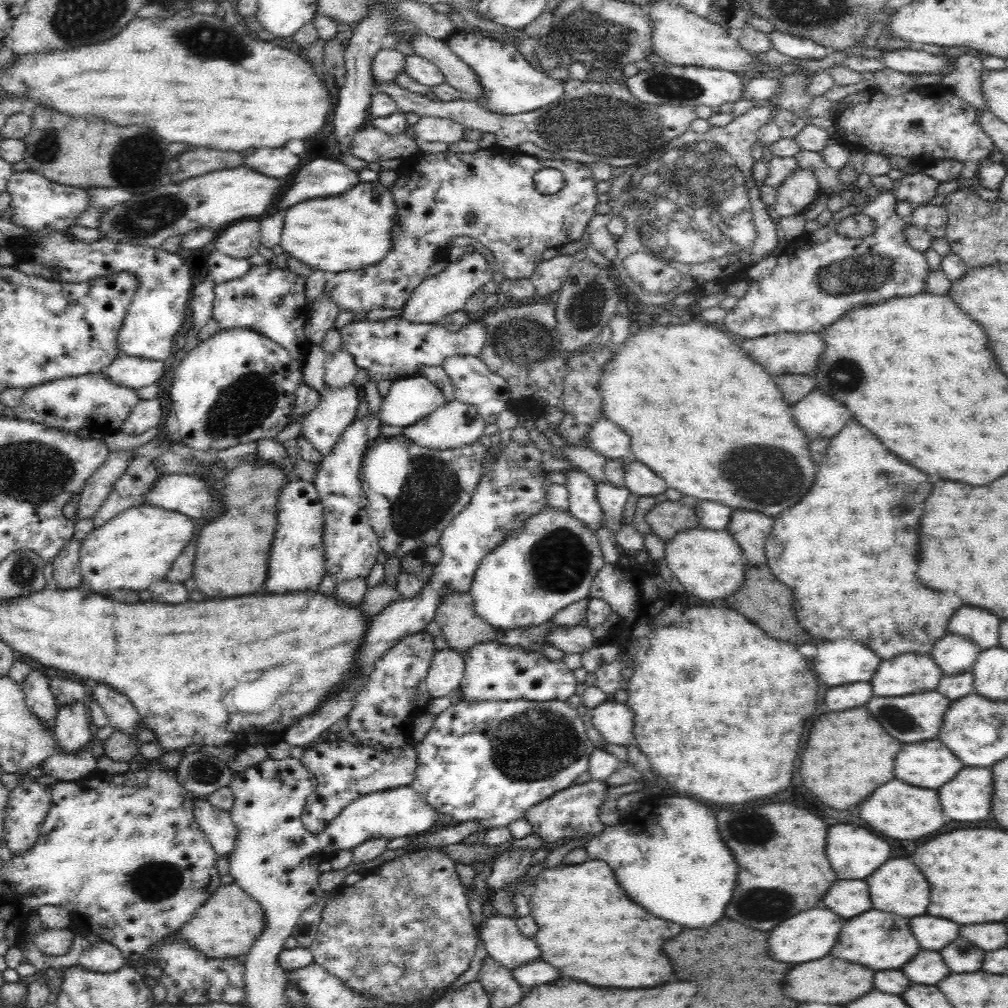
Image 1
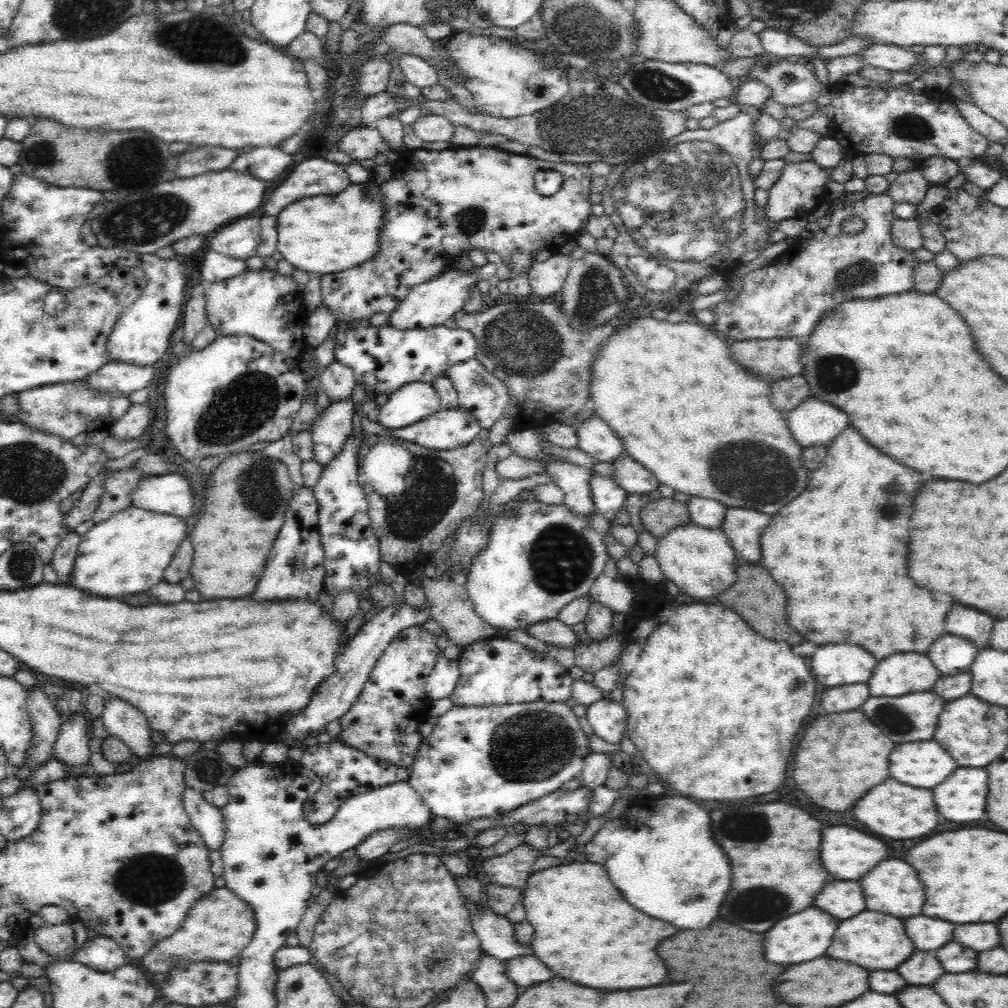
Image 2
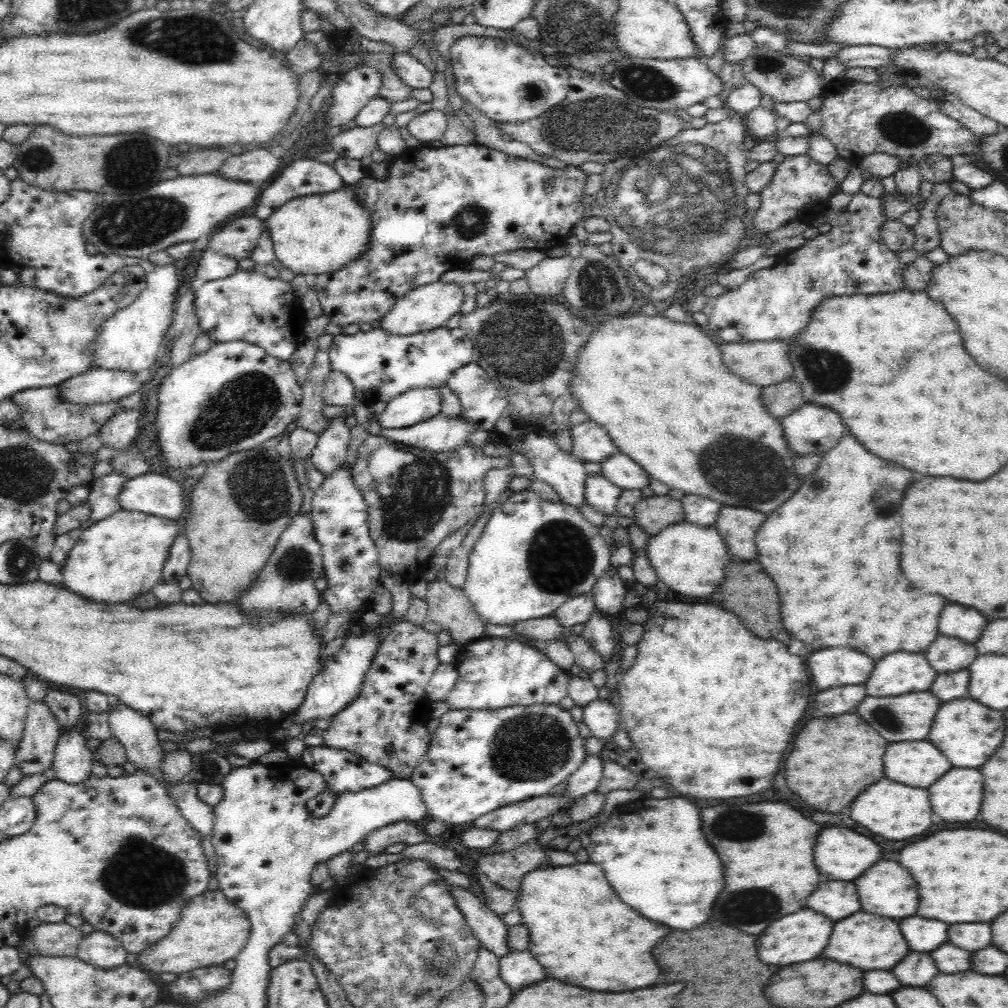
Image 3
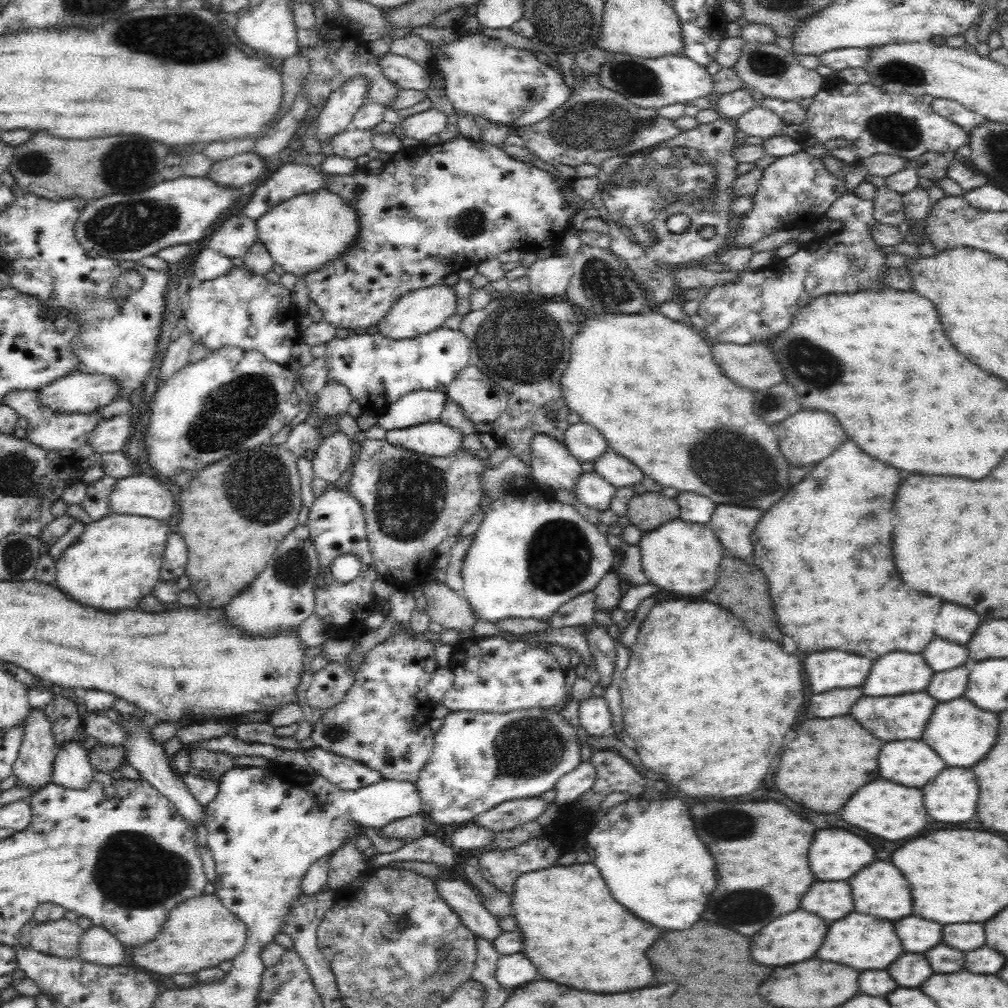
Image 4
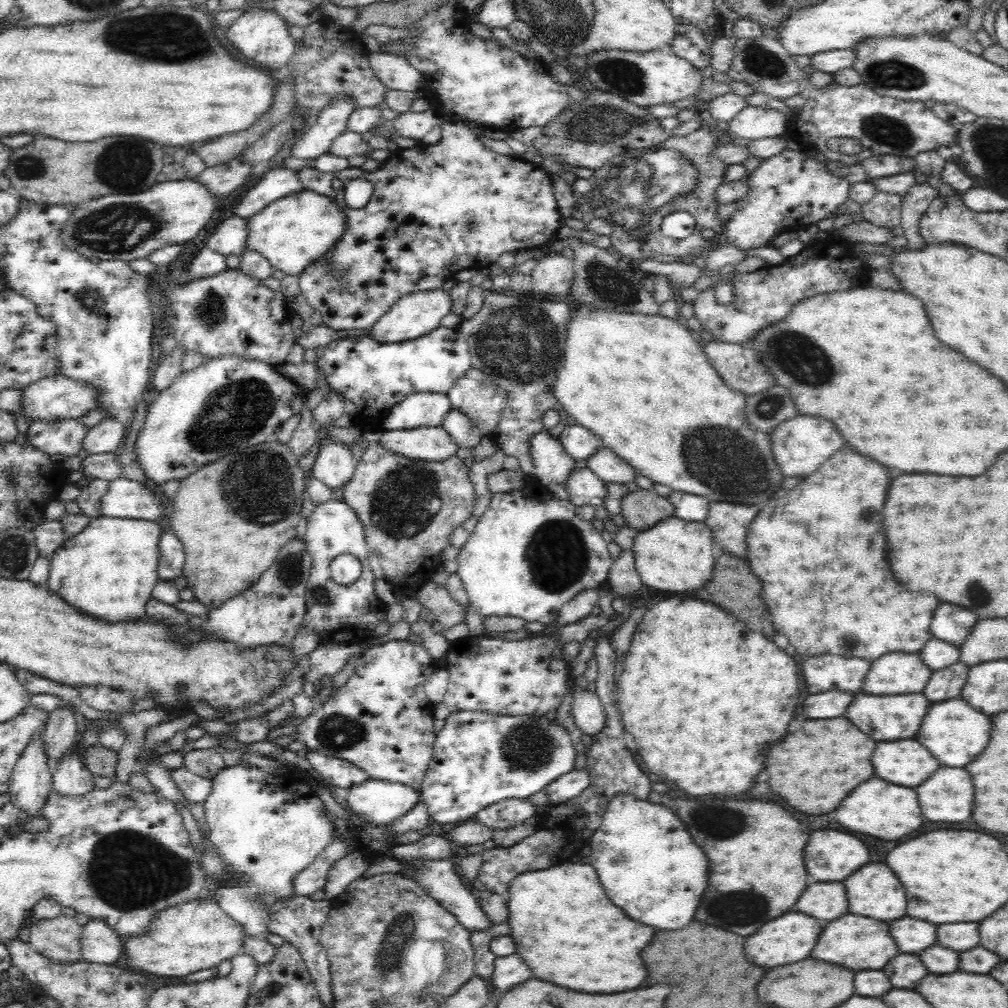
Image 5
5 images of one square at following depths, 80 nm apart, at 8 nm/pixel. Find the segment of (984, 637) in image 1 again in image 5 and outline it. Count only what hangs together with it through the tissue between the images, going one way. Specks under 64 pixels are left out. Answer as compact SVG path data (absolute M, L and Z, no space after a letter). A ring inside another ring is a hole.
M940 604L934 612L930 634L958 647L966 640L968 632L977 621L978 617L970 610L962 610L952 604Z

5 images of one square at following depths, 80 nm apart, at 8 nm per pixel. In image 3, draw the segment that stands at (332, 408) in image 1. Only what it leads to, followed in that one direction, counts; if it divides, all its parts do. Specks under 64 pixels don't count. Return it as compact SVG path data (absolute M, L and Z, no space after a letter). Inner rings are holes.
M338 411L338 416L330 419L330 426L319 435L317 445L312 449L311 463L324 478L344 465L346 460L350 429L344 420L344 414Z

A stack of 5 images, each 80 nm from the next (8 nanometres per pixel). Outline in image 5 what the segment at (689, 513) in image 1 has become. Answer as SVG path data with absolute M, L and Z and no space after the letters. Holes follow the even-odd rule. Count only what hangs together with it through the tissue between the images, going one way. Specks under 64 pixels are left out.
M638 489L628 492L620 500L620 514L626 526L634 531L650 528L652 524L673 516L674 507L666 497L651 489Z

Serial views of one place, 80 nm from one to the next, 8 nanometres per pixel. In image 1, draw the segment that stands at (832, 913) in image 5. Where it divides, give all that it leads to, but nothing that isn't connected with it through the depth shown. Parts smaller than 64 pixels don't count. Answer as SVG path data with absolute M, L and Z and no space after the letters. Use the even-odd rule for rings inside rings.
M836 880L822 902L842 918L852 918L872 908L864 880Z

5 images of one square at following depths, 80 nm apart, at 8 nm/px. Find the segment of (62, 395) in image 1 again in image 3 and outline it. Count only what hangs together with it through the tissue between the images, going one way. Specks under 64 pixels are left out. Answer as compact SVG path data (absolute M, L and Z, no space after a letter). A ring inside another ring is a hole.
M56 387L34 388L18 392L9 400L18 406L19 416L24 420L25 429L36 439L50 443L50 445L79 444L84 438L96 435L99 428L106 421L121 411L118 401L96 405L65 404L59 400Z

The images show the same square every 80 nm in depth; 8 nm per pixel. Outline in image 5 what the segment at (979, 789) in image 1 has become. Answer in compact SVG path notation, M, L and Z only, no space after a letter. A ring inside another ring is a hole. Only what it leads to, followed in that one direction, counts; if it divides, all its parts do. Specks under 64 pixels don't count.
M938 768L916 788L922 814L930 822L964 822L972 812L972 778L964 768Z

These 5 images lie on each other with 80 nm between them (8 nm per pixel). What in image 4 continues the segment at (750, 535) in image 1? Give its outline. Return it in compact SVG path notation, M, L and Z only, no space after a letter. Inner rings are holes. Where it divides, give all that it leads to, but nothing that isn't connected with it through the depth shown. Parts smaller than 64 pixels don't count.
M715 504L708 525L720 541L725 555L749 561L753 553L750 534L761 516L759 508Z

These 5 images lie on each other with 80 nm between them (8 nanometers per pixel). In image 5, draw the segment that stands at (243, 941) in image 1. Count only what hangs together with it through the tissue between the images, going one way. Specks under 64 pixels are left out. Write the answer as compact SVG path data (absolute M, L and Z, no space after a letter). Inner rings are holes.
M196 899L161 910L150 920L146 934L134 934L122 940L123 956L128 966L156 976L188 976L192 972L217 967L222 960L231 960L241 952L244 929L219 906L217 901Z

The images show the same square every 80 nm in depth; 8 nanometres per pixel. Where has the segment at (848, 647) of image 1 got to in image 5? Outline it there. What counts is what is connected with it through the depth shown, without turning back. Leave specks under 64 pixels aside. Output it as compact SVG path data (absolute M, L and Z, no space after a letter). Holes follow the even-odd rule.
M830 654L812 656L802 664L806 690L810 694L828 692L834 688L844 692L858 692L864 684L868 668L870 668L868 660Z

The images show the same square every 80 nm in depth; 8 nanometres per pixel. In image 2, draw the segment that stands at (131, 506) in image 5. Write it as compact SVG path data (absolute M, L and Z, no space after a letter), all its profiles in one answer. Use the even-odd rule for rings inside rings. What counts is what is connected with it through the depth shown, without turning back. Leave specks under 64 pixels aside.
M178 473L144 476L128 500L132 507L181 519L190 516L196 504L190 483Z

